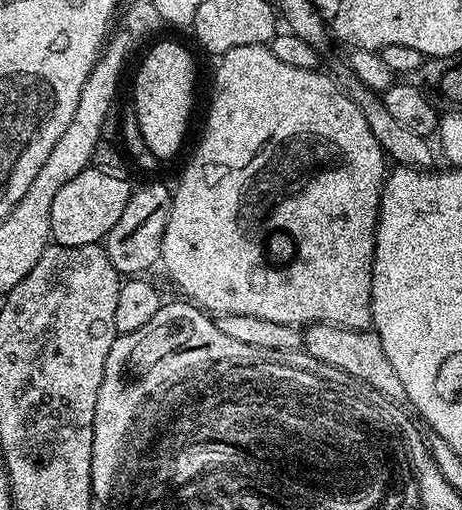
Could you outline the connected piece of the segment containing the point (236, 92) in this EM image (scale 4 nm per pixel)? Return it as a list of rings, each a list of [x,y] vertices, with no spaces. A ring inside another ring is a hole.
[[[250,45],[249,47],[233,47],[233,51],[222,54],[218,58],[219,66],[215,69],[215,86],[211,89],[211,106],[207,109],[207,126],[203,129],[203,138],[199,141],[199,146],[195,149],[195,154],[191,157],[191,162],[183,169],[183,174],[179,177],[179,186],[174,186],[171,198],[171,210],[169,211],[169,223],[165,227],[165,239],[163,240],[163,256],[161,258],[162,268],[167,268],[167,273],[171,276],[171,281],[180,289],[182,296],[190,301],[192,305],[199,306],[200,309],[211,315],[257,315],[257,319],[269,319],[269,323],[285,323],[296,327],[306,327],[308,325],[341,325],[349,329],[366,330],[371,325],[371,272],[373,271],[373,251],[375,250],[375,228],[379,222],[379,204],[383,194],[383,182],[385,180],[385,154],[382,147],[373,139],[373,131],[369,129],[369,123],[365,121],[365,115],[361,115],[361,107],[349,99],[349,95],[344,91],[342,85],[334,76],[326,77],[319,73],[318,68],[302,69],[301,67],[289,67],[289,63],[281,63],[277,55],[267,45]],[[274,233],[284,233],[291,237],[295,244],[295,258],[288,263],[287,269],[274,269],[267,262],[267,249],[263,246],[263,241],[270,239]]]

